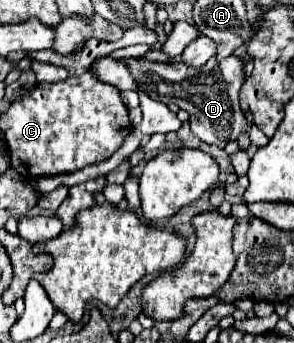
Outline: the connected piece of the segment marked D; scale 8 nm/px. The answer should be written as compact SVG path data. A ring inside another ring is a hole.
M227 56L227 60L221 62L211 58L203 68L191 68L183 62L163 64L141 58L119 58L119 60L127 64L141 92L145 92L153 100L159 100L163 104L177 104L181 110L185 110L189 114L191 132L201 142L225 148L227 142L237 140L243 132L249 132L251 126L239 104L239 92L245 82L245 72L243 62L237 56Z

